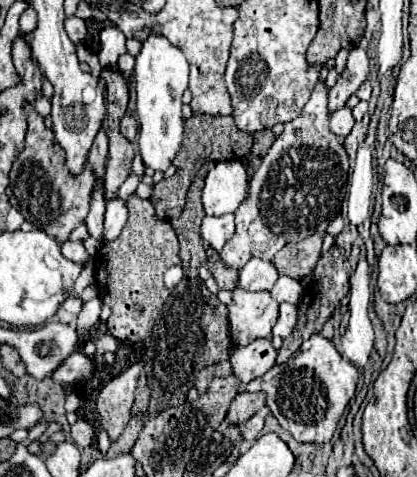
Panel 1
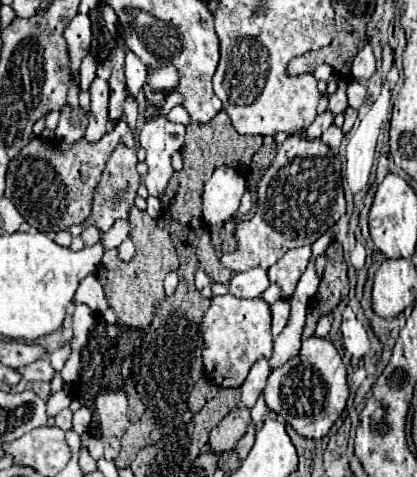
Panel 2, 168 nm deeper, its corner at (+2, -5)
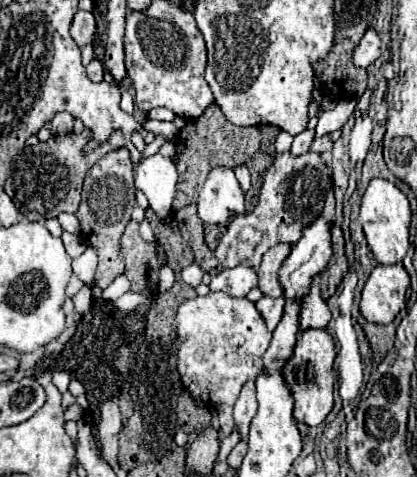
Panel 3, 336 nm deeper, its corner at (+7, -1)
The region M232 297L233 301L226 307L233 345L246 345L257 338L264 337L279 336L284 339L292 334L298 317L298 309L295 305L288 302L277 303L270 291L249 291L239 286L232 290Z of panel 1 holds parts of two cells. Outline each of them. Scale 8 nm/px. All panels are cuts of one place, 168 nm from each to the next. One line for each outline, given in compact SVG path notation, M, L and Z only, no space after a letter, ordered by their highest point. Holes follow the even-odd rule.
M237 286L232 290L233 301L226 305L229 325L234 340L233 345L246 345L249 342L264 337L272 337L272 329L279 318L279 305L270 291L249 291Z
M282 302L279 305L279 318L272 329L272 337L287 338L292 334L298 317L298 309L295 305Z

